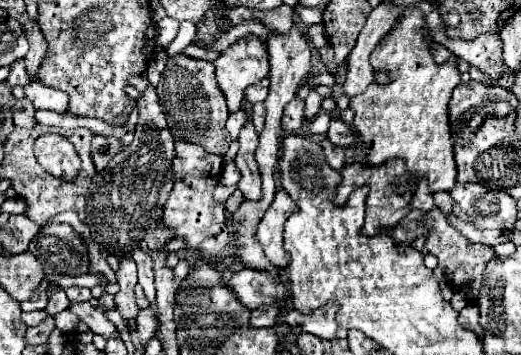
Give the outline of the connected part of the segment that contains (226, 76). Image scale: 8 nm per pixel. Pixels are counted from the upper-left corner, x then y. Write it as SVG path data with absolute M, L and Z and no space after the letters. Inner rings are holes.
M248 35L230 45L214 61L214 67L216 81L228 103L228 111L236 113L242 109L244 89L262 81L270 71L266 63L266 45L258 37Z

